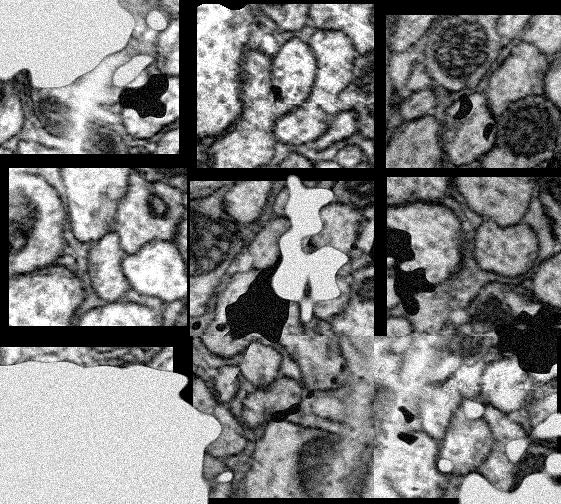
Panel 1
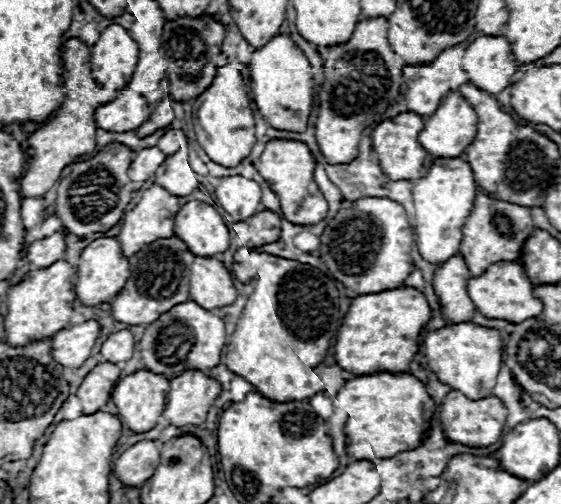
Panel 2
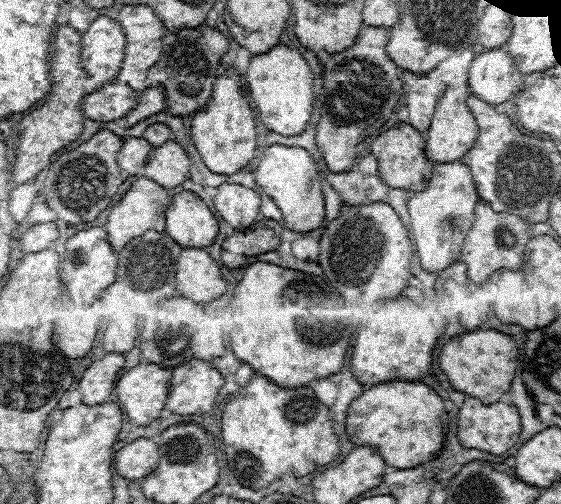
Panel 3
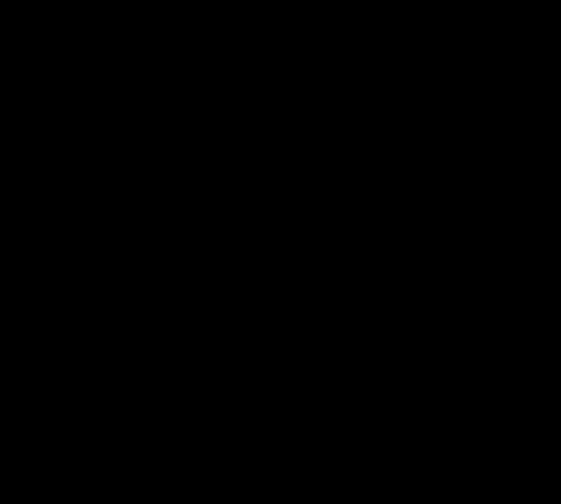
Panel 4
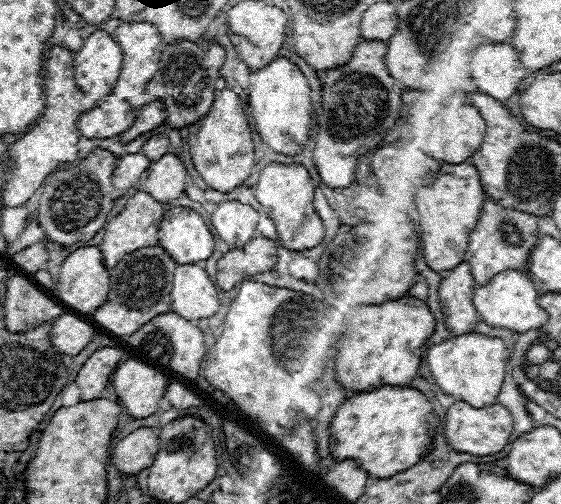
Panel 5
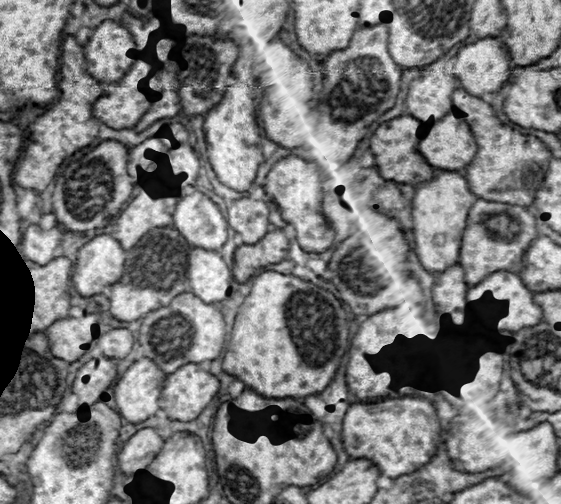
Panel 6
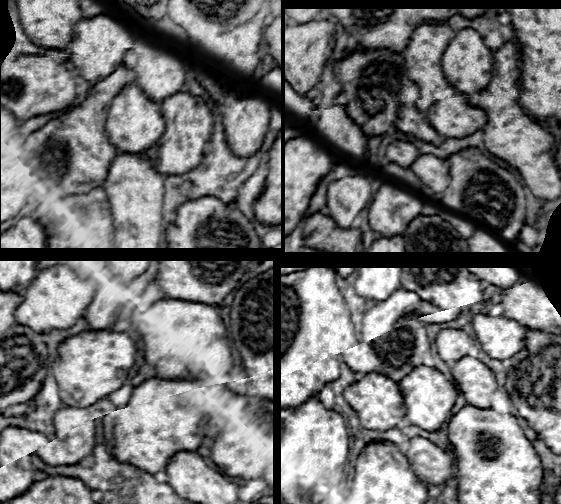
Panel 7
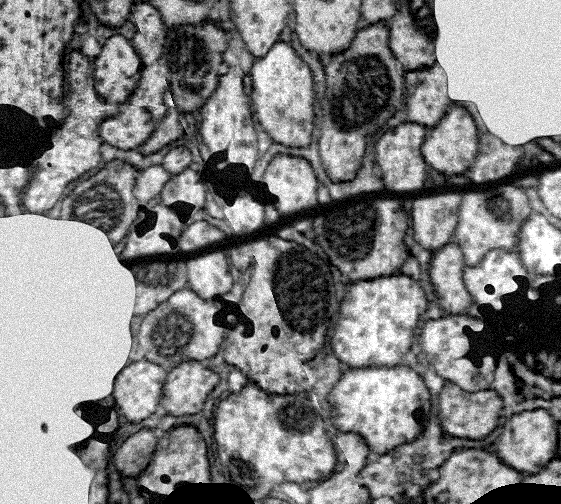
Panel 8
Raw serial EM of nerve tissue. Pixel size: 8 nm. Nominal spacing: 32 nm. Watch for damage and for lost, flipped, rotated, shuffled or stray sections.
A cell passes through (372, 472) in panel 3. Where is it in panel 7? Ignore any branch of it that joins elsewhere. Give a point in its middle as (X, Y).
(189, 476)

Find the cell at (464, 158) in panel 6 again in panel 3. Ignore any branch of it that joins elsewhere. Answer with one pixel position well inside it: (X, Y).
(454, 130)

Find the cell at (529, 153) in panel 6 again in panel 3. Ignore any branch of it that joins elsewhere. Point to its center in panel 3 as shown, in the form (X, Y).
(516, 174)

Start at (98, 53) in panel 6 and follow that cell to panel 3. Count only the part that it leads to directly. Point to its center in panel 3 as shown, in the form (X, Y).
(103, 43)

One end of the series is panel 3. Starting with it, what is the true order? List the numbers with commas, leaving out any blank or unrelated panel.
3, 1, 5, 2, 8, 7, 6

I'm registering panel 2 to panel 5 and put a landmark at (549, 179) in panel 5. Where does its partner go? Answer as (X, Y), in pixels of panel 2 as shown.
(542, 172)

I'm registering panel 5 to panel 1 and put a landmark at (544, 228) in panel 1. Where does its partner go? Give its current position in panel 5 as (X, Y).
(519, 406)

